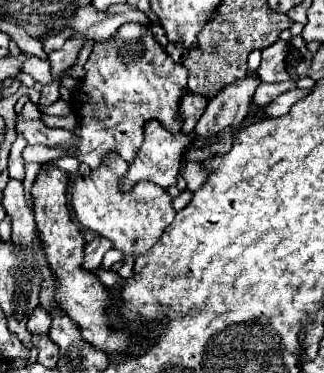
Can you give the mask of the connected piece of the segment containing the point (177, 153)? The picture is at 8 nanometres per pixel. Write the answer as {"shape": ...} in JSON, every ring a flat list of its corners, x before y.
{"shape":[[149,120,147,126,145,126,145,142,139,148,133,164,129,166,129,172,127,172,125,180,121,182,123,190,129,192,133,188,133,184,143,182,143,180,153,182,161,188,173,186,177,182,177,174,179,174,179,168,181,168,181,158,183,158,183,152,187,150,187,144,191,144,189,134,171,134,157,120]]}

